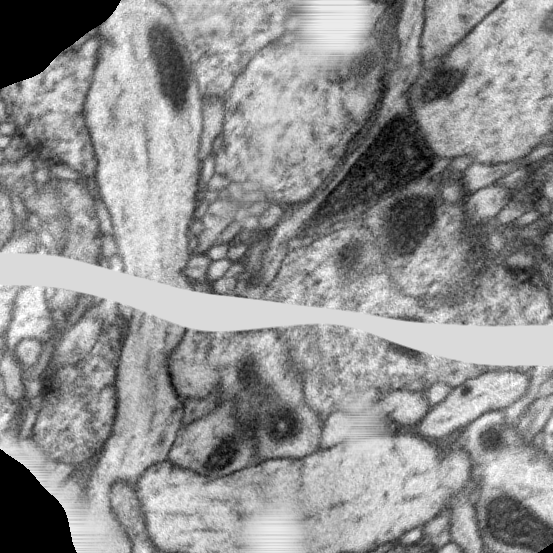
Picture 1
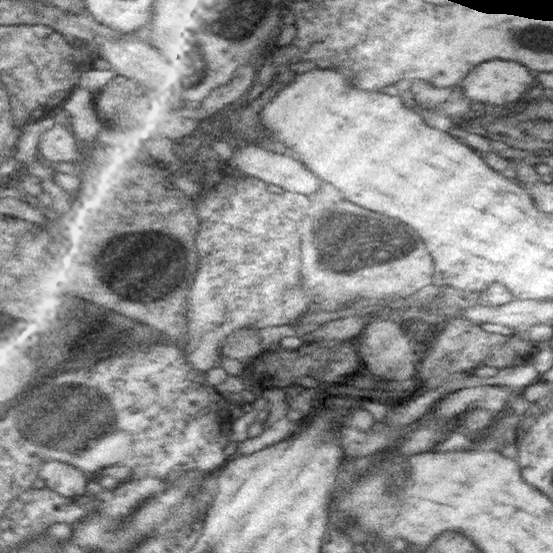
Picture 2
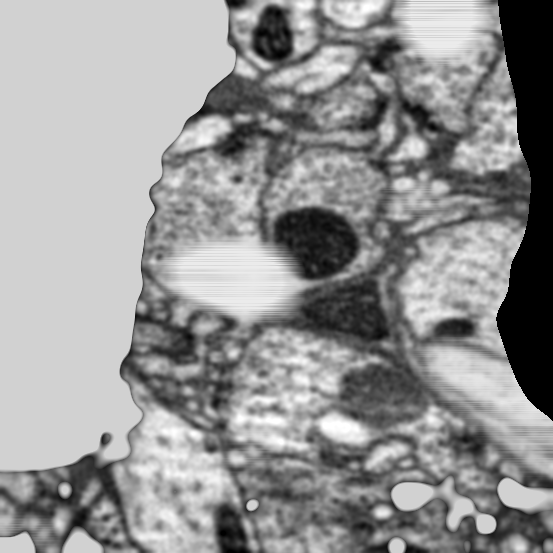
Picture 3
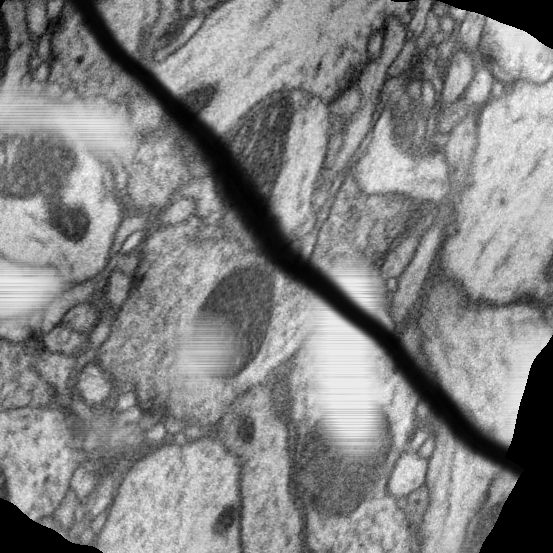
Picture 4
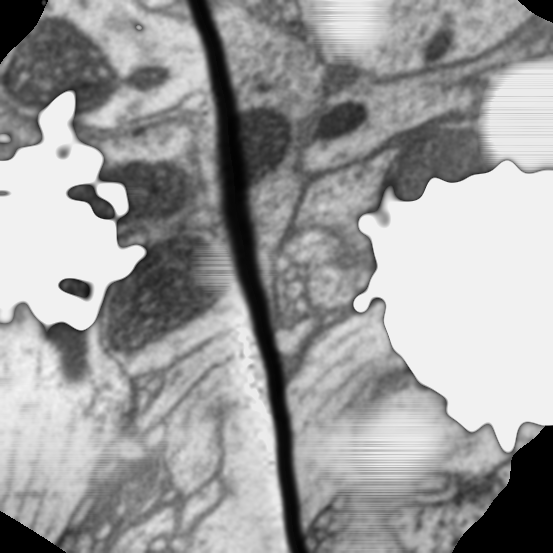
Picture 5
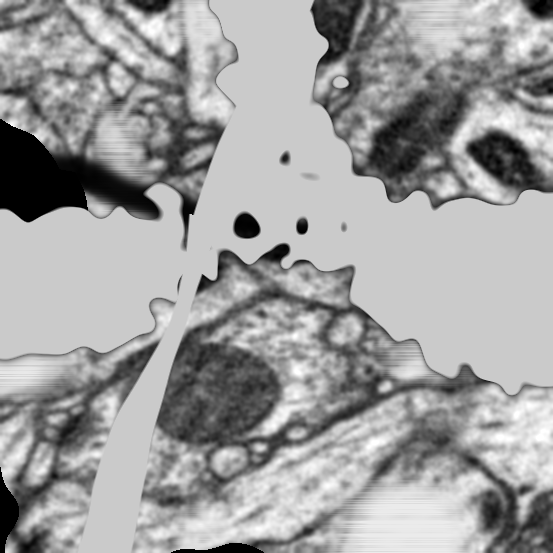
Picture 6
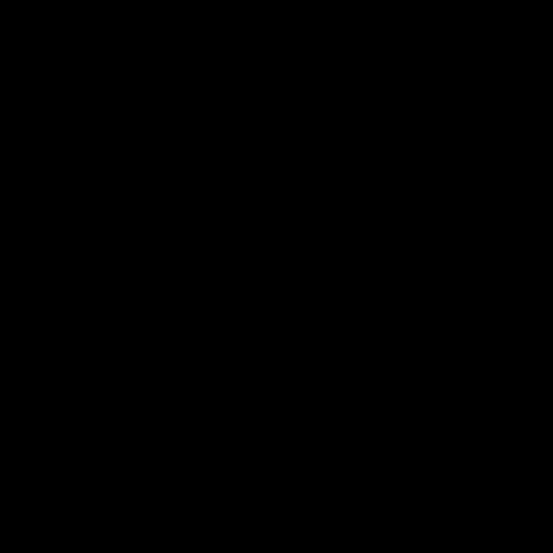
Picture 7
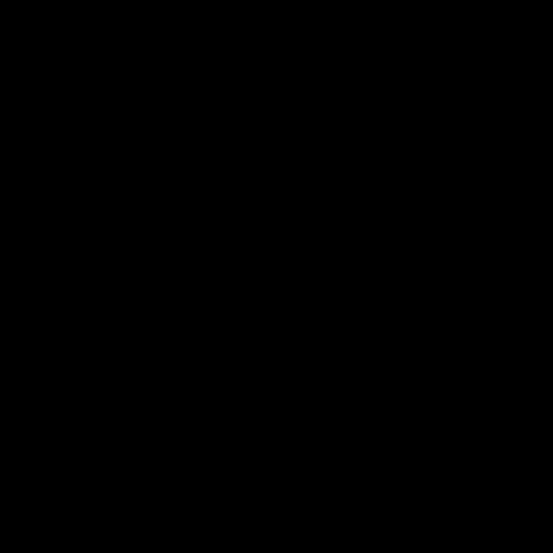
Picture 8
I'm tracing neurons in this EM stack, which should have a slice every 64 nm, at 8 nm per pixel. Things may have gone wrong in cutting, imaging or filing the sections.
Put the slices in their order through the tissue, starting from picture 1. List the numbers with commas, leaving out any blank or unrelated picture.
1, 3, 2, 4, 6, 5

